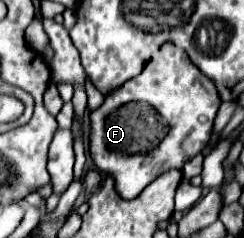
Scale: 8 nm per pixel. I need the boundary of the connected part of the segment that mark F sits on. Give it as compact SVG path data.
M172 43L162 45L162 49L146 63L144 71L126 81L114 93L104 99L104 105L90 113L90 153L96 167L102 173L112 173L116 181L116 191L124 199L134 199L150 181L168 169L182 169L182 165L198 155L212 135L212 121L220 107L220 97L216 87L200 69L188 61L188 55Z

